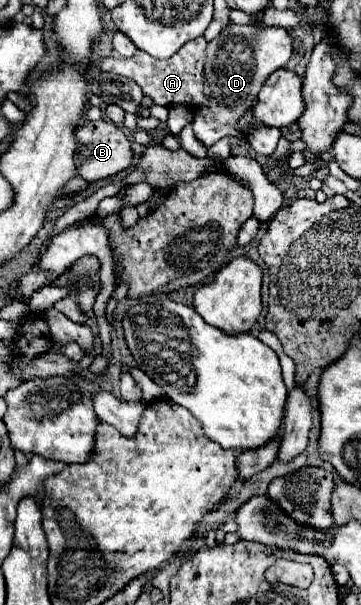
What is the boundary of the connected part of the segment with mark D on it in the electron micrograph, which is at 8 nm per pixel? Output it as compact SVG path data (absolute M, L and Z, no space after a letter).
M228 24L222 28L220 36L208 42L206 50L206 86L204 94L208 96L208 104L194 112L192 128L196 138L204 146L212 146L226 136L238 136L234 130L236 120L254 106L256 96L264 84L264 80L278 68L286 66L292 54L292 38L280 26L236 26Z

